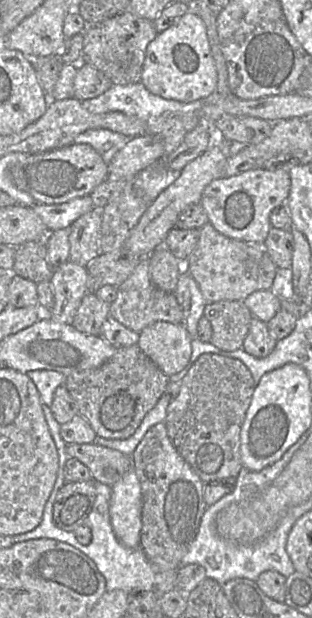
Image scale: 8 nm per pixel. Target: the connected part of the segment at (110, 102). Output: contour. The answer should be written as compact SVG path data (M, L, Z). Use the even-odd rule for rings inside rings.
M141 81L127 85L113 84L101 95L81 102L82 106L91 113L101 114L119 111L141 119L146 124L147 133L163 138L166 154L177 149L188 131L194 129L202 121L209 121L199 115L204 99L189 103L165 99L151 93Z

